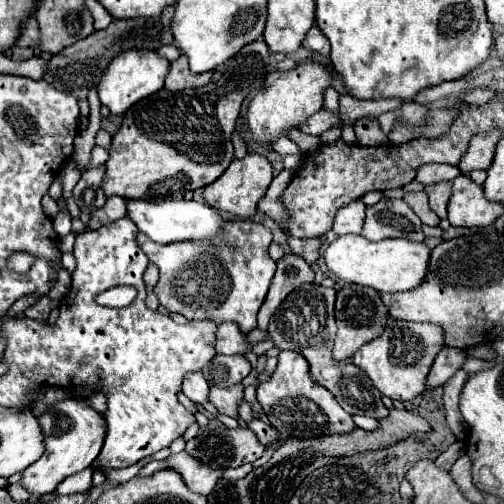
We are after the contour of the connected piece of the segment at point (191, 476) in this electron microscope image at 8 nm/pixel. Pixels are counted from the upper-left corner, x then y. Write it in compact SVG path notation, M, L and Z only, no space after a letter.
M186 451L182 453L176 453L176 455L170 455L162 461L150 461L148 465L144 465L140 469L140 477L146 477L146 475L152 475L160 469L172 469L172 471L178 471L184 479L184 483L190 487L190 491L194 493L200 493L200 495L208 495L214 485L218 483L218 479L222 477L222 471L212 471L210 467L202 465L200 461L192 459Z

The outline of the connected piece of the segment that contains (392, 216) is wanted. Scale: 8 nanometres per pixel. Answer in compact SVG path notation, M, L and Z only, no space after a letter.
M382 199L376 205L366 207L362 235L370 241L382 241L390 237L424 241L422 221L402 199Z

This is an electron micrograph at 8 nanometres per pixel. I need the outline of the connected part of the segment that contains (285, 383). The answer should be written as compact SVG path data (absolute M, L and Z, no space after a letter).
M280 351L278 367L270 381L258 385L258 401L282 439L314 439L328 435L346 435L356 429L352 415L346 413L334 395L316 383L308 373L308 363L296 351Z

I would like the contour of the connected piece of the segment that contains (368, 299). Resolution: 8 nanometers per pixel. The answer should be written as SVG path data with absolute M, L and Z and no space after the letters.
M346 285L346 287L342 287L338 291L338 297L336 297L338 333L336 333L336 341L334 341L334 349L332 349L332 359L334 361L350 359L364 343L368 343L368 341L376 339L378 335L382 335L382 331L386 327L386 319L388 319L388 311L386 311L382 299L378 297L376 289L362 287L362 285Z

